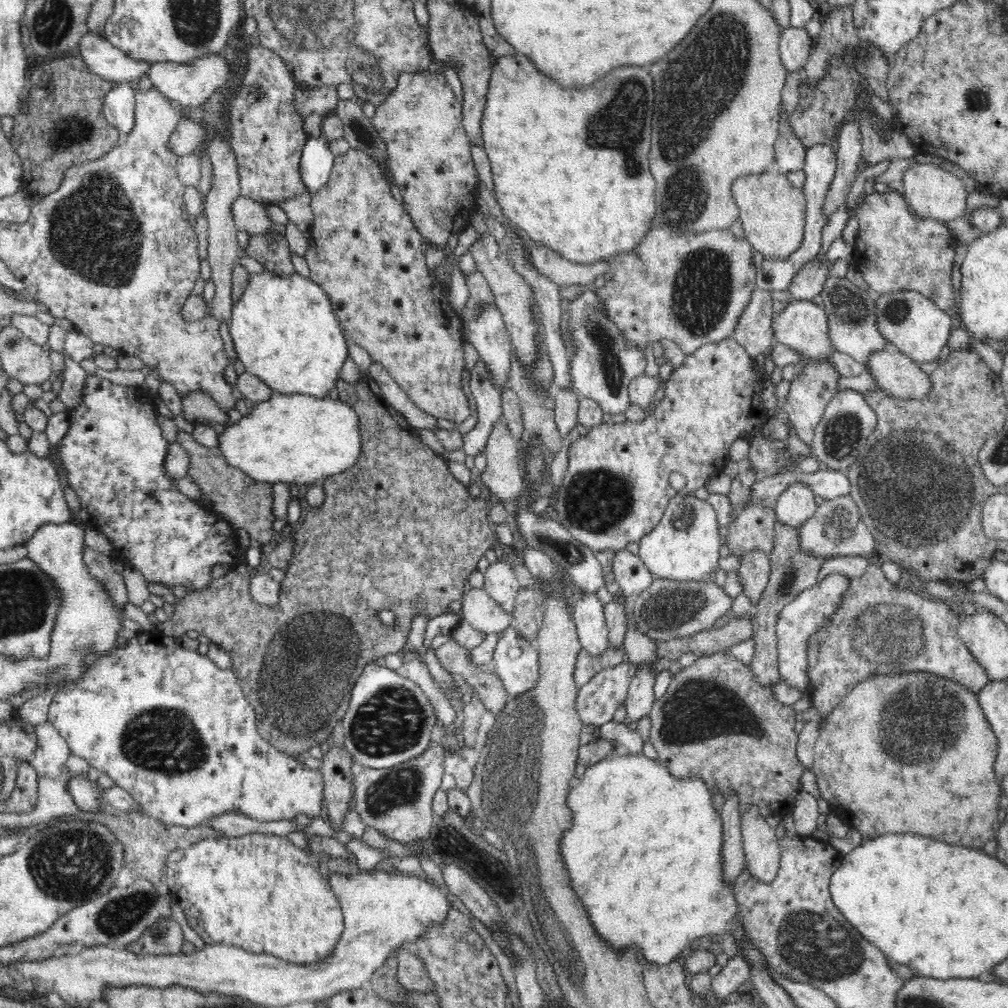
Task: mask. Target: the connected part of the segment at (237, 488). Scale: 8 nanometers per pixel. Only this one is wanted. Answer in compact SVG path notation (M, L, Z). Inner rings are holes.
M181 427L177 432L177 441L189 454L190 466L187 475L200 487L203 494L216 504L215 509L222 514L222 518L236 530L245 529L260 545L264 540L273 542L277 534L273 531L275 515L272 512L272 485L255 481L250 475L228 466L218 448L211 449L196 442L191 433L186 433Z

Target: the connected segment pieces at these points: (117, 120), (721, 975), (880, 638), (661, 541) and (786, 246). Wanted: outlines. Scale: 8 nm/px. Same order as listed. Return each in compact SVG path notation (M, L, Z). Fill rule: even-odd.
M128 83L113 84L106 93L103 116L116 132L128 134L134 126L135 93Z
M742 949L738 950L732 959L728 959L726 966L711 978L711 987L717 998L728 997L738 986L750 980L750 963L740 952Z
M880 564L868 565L862 578L850 577L850 588L841 598L838 610L825 627L820 627L810 638L808 647L808 692L813 706L824 717L846 698L862 680L898 674L900 672L929 672L940 678L949 678L970 692L977 693L988 681L986 671L972 657L958 634L961 617L952 613L948 601L927 597L908 588L898 588L879 568Z
M692 493L676 494L666 505L664 516L650 534L638 542L638 557L655 579L688 582L703 581L718 569L725 545L718 532L717 514L706 500Z
M774 169L745 175L734 180L731 193L739 208L739 222L745 239L764 259L787 259L801 247L805 231L807 202L800 188L795 188L786 173Z

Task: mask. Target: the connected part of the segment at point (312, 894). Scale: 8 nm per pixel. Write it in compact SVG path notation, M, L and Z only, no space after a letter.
M244 834L244 836L232 837L223 836L216 839L202 839L193 846L185 844L182 849L174 849L169 852L165 859L165 866L162 870L166 872L166 884L174 894L178 906L182 908L184 916L192 930L204 940L206 945L230 945L243 948L251 953L269 954L281 958L292 964L316 964L324 958L328 958L344 930L343 912L338 898L331 889L330 883L318 871L317 857L308 848L299 848L288 839L288 837L276 836L275 834Z

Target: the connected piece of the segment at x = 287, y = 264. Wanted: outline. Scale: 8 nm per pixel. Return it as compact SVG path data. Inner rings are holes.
M272 228L266 236L251 236L243 251L256 262L263 264L266 271L288 276L295 272L282 228Z

